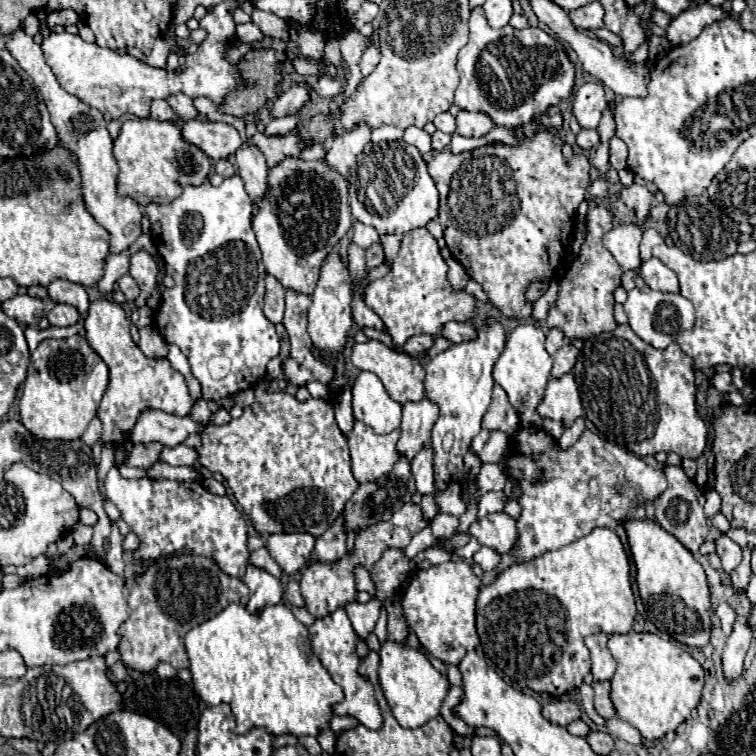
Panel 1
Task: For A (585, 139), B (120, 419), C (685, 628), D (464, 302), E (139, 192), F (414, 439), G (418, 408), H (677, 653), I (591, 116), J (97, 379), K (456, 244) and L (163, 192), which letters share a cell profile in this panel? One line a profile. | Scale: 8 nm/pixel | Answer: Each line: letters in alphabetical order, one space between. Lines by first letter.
A
B
C
D
E L
F G
H
I
J
K

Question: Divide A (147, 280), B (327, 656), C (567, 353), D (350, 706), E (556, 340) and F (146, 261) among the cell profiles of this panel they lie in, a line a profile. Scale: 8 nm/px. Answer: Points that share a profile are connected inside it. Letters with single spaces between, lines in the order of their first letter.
A F
B D
C
E

